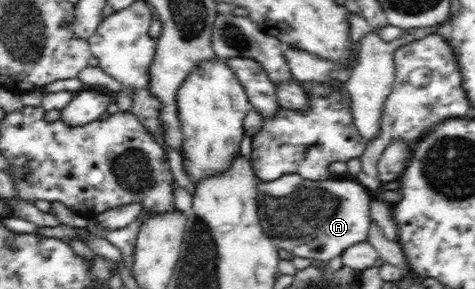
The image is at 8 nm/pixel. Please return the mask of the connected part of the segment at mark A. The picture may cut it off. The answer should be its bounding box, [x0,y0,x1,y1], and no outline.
[257,174,373,262]

